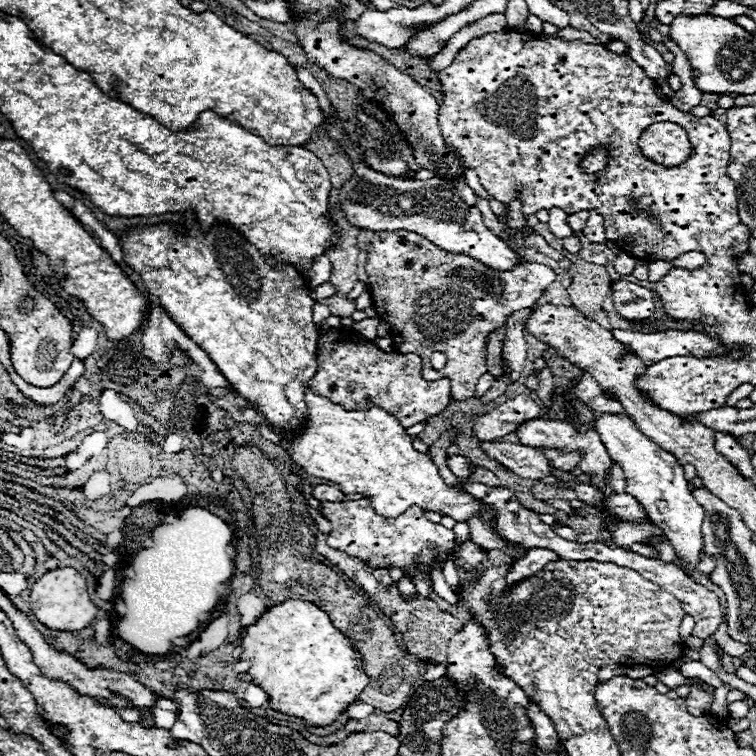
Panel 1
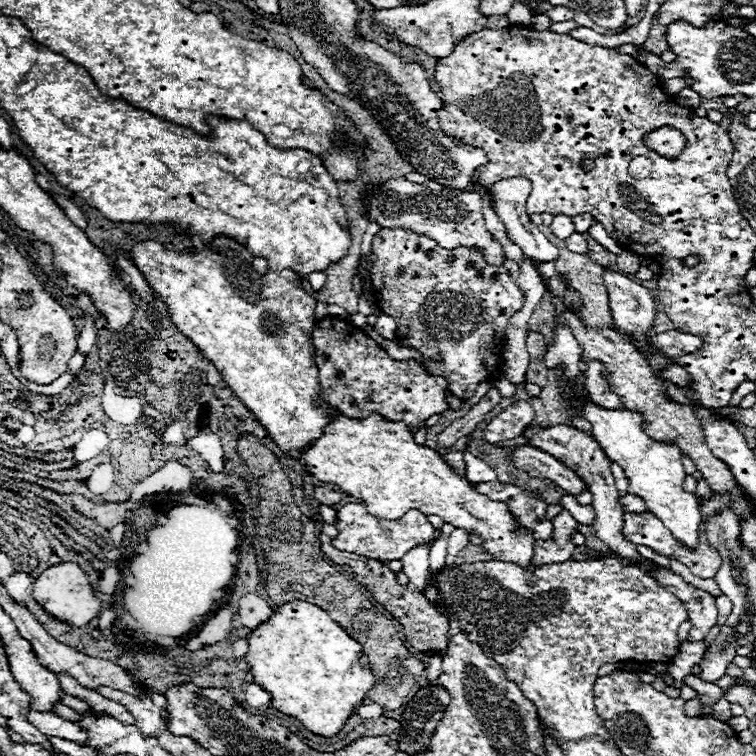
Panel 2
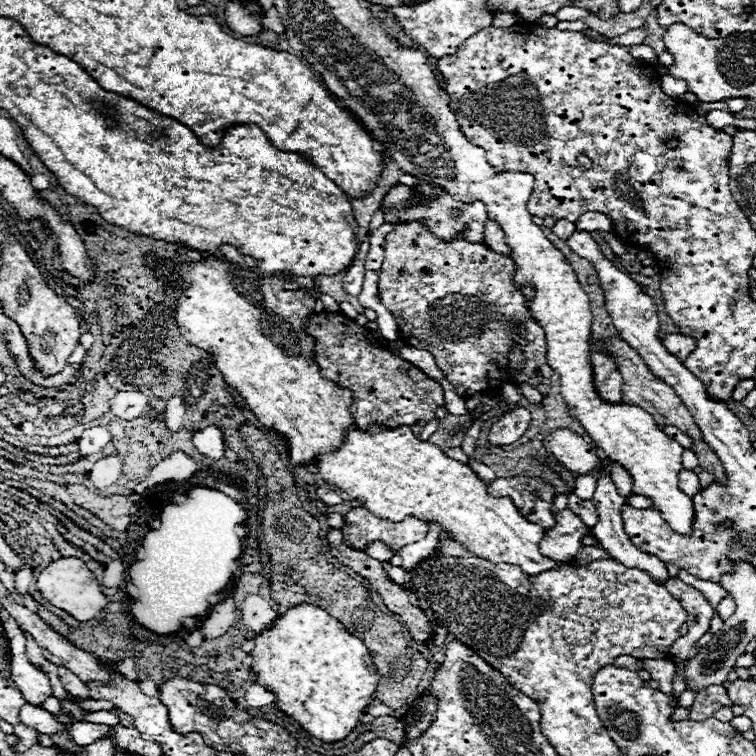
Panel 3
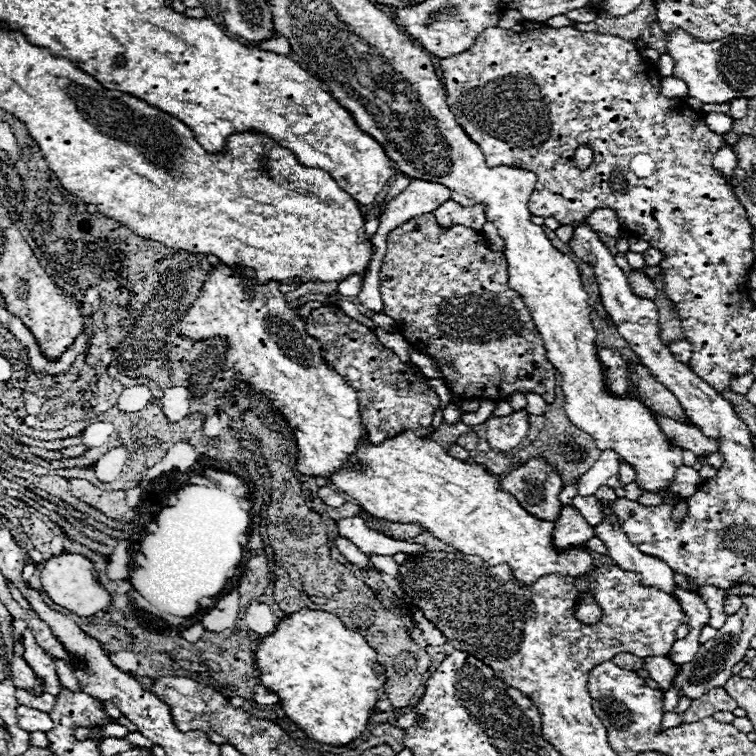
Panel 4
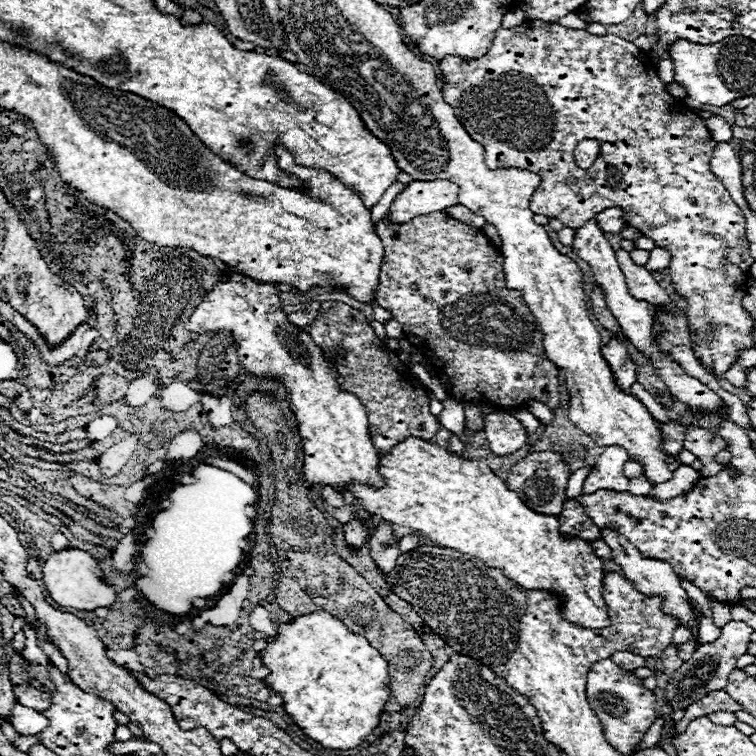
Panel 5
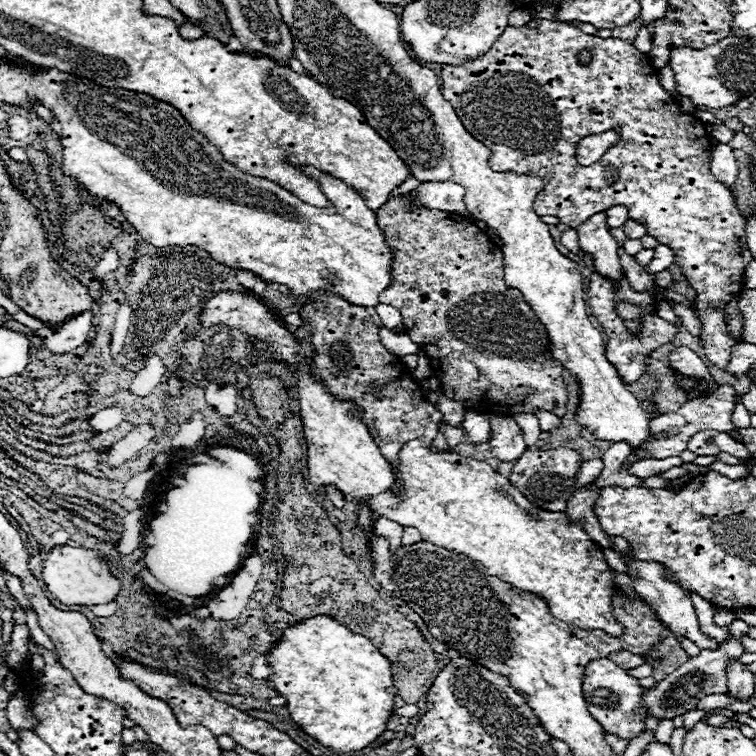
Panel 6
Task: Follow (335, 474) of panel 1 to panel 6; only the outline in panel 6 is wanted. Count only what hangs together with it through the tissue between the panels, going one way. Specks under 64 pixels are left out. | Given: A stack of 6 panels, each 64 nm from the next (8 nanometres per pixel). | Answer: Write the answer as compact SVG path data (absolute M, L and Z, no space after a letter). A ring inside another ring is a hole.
M412 440L400 448L398 462L392 464L392 472L396 476L394 486L368 500L374 514L398 522L400 526L416 528L422 534L422 540L466 554L468 558L484 564L492 576L500 576L500 580L506 580L520 590L542 596L558 620L584 630L604 630L612 636L622 634L622 626L612 616L614 576L604 560L602 548L590 540L580 524L570 524L564 512L548 512L532 506L522 492L508 482L508 478L494 472L486 462L452 452L436 452L426 448L420 440Z

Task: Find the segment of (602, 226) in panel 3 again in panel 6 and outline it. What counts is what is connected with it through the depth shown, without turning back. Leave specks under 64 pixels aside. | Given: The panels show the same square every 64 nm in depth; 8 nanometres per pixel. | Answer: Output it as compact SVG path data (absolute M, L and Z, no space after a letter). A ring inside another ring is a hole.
M612 206L606 210L608 214L608 228L620 228L628 220L628 210L624 206Z

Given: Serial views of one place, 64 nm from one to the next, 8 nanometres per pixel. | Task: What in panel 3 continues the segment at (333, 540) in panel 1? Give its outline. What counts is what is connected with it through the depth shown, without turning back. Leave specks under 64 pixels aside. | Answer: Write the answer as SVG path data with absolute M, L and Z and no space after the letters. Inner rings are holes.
M364 506L350 508L344 514L342 542L348 548L364 552L372 542L384 542L390 550L398 552L406 544L418 542L428 534L428 522L408 516L402 522L390 522L376 518Z

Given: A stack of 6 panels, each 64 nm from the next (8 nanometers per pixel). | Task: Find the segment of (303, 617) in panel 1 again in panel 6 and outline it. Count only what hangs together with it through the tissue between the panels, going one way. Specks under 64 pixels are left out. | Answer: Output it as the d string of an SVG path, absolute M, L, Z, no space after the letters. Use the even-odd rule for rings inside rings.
M314 616L288 626L280 642L276 642L276 646L266 652L266 662L272 668L272 676L268 680L272 680L276 692L286 698L286 708L292 720L300 724L300 728L304 728L308 736L320 740L320 744L324 744L326 748L332 748L334 752L362 750L382 734L386 720L392 714L396 688L392 682L390 660L382 656L366 636L350 632L334 618Z

